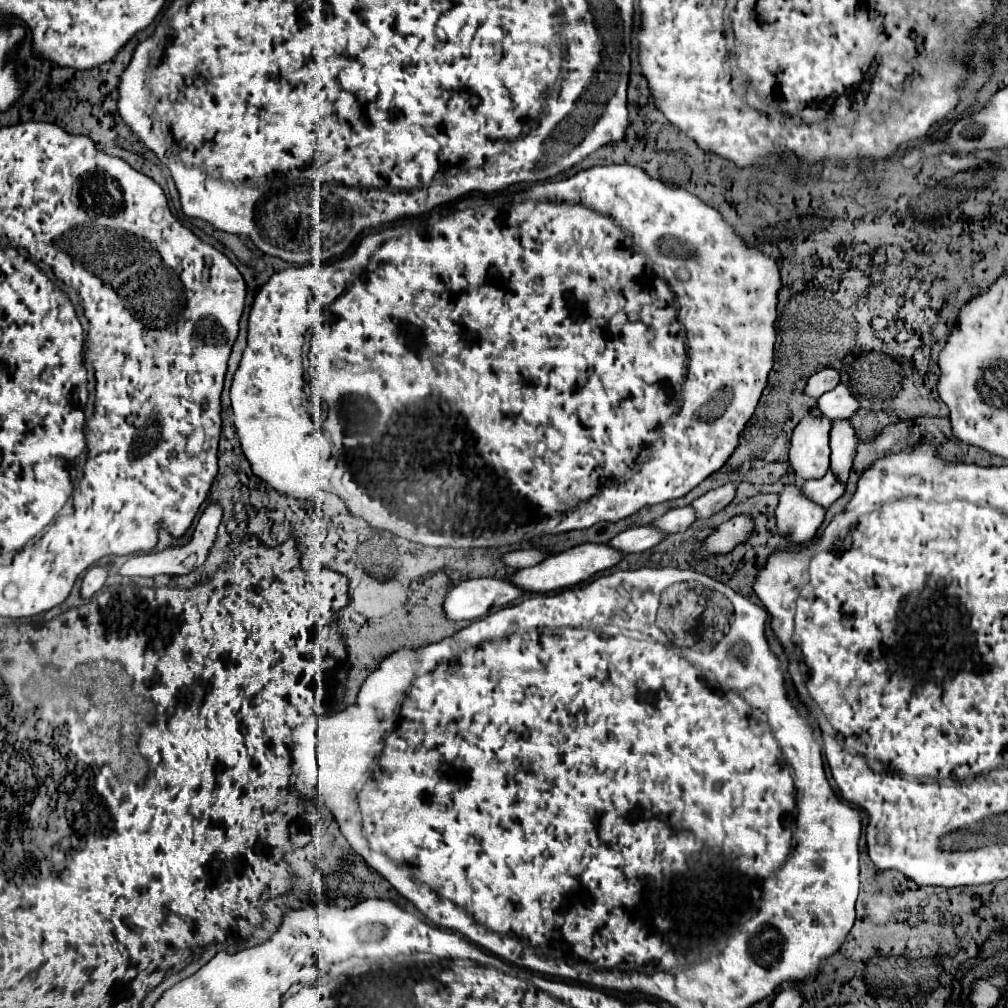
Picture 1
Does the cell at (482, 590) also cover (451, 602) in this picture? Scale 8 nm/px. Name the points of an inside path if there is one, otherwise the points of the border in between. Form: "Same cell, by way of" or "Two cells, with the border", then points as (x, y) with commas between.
Same cell, by way of (467, 599)

